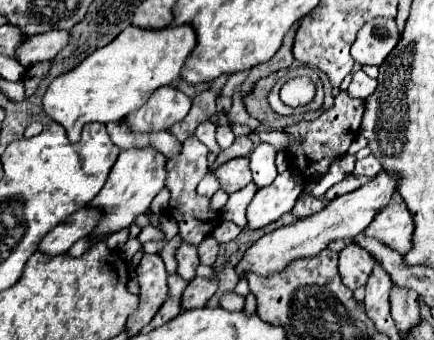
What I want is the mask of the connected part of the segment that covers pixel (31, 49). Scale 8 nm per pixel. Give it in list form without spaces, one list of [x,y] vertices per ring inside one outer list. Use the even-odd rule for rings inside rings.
[[[44,31],[40,35],[26,37],[16,49],[16,61],[22,67],[32,67],[42,61],[50,61],[68,43],[68,31]]]

